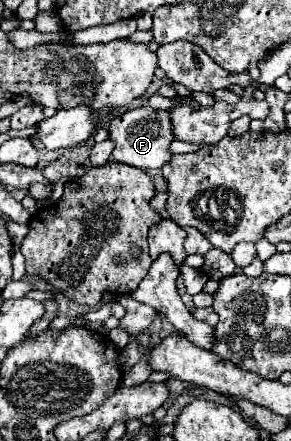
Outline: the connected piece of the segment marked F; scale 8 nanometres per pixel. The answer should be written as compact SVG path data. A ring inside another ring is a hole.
M152 108L126 110L124 114L110 120L108 134L110 140L114 142L114 152L112 152L114 162L142 170L154 170L154 168L162 168L164 162L170 160L172 156L168 144L174 140L174 136L170 130L170 118L166 110L152 110Z

